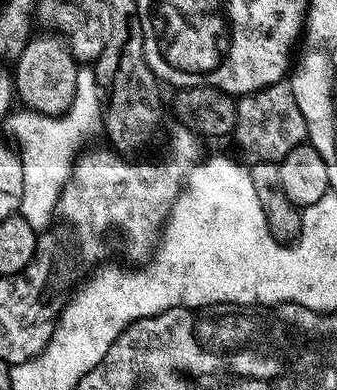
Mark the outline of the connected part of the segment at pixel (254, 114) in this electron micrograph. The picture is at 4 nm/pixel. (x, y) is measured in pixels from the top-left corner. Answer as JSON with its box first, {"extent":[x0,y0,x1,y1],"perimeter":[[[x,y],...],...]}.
{"extent":[233,81,307,163],"perimeter":[[[290,81],[274,82],[264,90],[242,95],[235,107],[237,120],[233,141],[248,154],[251,162],[279,163],[293,148],[304,145],[307,125],[297,108]]]}

